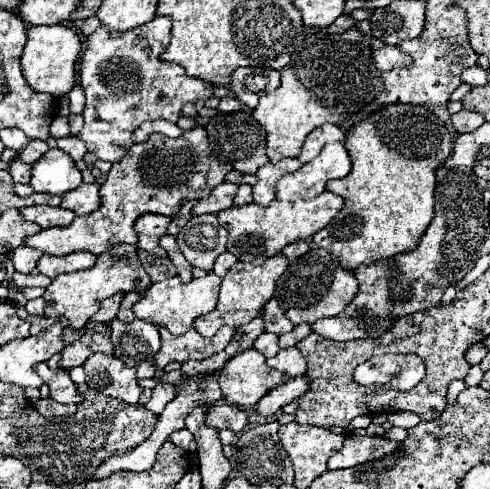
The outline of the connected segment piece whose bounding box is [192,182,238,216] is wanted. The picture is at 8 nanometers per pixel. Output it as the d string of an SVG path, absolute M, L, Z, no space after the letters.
M222 182L220 186L216 186L212 190L212 194L204 200L200 200L194 208L192 208L192 214L208 214L208 212L214 212L218 214L220 210L226 210L232 206L232 198L236 196L238 192L238 184L232 184L232 182Z

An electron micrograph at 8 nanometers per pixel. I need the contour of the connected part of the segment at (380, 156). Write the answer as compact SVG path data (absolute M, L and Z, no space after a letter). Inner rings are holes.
M386 104L354 124L352 130L346 130L344 146L352 158L352 170L342 180L330 180L326 184L328 192L344 198L344 208L336 214L330 226L316 232L312 240L320 248L326 248L348 270L354 270L358 264L372 264L376 260L394 258L400 252L410 252L434 216L436 168L452 152L452 136L448 128L426 106Z

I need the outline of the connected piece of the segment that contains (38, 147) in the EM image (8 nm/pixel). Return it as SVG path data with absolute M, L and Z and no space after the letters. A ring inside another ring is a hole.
M32 140L28 146L26 146L26 150L20 150L18 152L18 158L22 158L24 162L36 162L44 152L48 150L48 144L44 142L44 140Z

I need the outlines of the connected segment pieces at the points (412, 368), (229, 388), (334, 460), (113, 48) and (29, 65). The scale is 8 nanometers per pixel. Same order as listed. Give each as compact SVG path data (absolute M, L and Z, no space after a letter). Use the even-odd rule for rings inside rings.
M382 354L366 360L354 370L354 380L366 388L410 390L426 373L423 360L414 354Z
M250 348L246 350L246 354L238 354L234 356L222 370L220 370L220 378L218 378L218 384L222 388L222 394L224 398L230 402L230 404L236 404L236 406L254 406L264 394L268 394L272 388L280 386L282 382L286 380L286 376L274 368L270 368L266 364L266 358L264 354L260 354L258 350Z
M348 434L344 436L344 446L340 452L336 452L330 460L328 460L328 468L330 470L340 470L340 468L352 468L376 458L382 458L386 454L392 454L398 450L398 442L386 440L382 436L354 436Z
M156 16L154 20L128 30L118 36L104 36L98 28L88 36L88 46L80 64L80 84L86 94L84 128L78 138L86 142L88 152L100 160L118 162L132 146L132 132L146 120L166 118L176 122L186 102L198 102L212 96L212 86L186 74L174 62L164 62L160 56L170 42L170 16Z
M54 24L54 26L30 26L26 32L28 40L22 52L22 74L30 88L36 92L48 92L52 96L62 96L70 92L76 84L76 62L80 58L82 40L76 30Z

